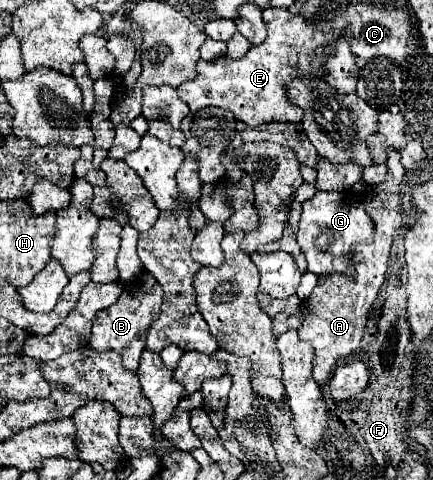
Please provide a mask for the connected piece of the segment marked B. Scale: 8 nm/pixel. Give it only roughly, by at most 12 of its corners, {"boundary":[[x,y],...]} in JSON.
{"boundary":[[144,271],[96,313],[88,345],[136,371],[162,289]]}

